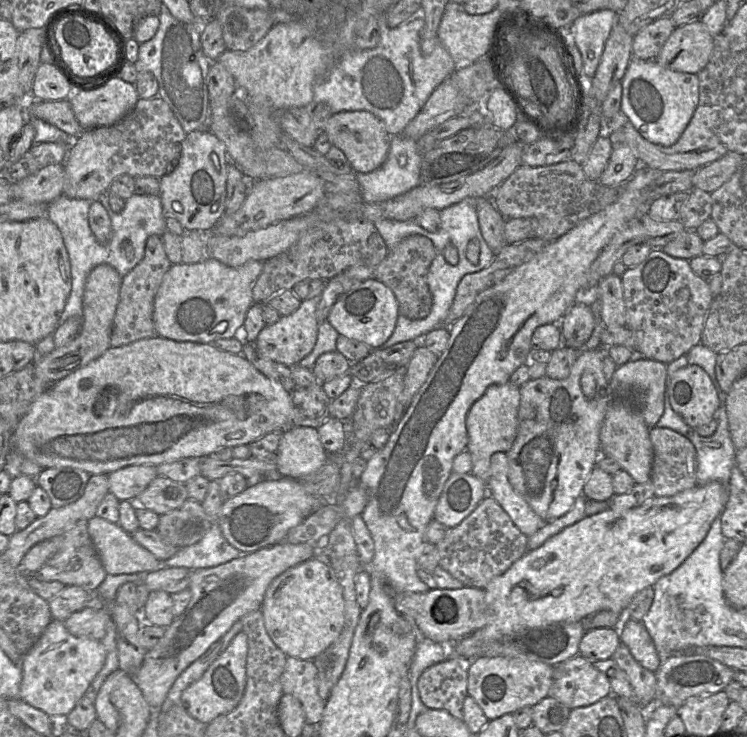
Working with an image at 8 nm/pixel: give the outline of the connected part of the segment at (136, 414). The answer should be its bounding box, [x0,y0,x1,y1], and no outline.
[12,336,292,474]

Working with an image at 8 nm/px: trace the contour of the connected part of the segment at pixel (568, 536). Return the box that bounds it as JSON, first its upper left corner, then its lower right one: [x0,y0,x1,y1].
[447,481,728,663]

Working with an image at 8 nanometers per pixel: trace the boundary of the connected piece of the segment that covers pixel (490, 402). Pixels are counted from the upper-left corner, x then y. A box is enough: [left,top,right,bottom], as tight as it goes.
[467,381,520,483]

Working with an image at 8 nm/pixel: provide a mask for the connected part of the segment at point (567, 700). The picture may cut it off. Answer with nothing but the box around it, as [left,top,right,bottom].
[548,654,611,709]

